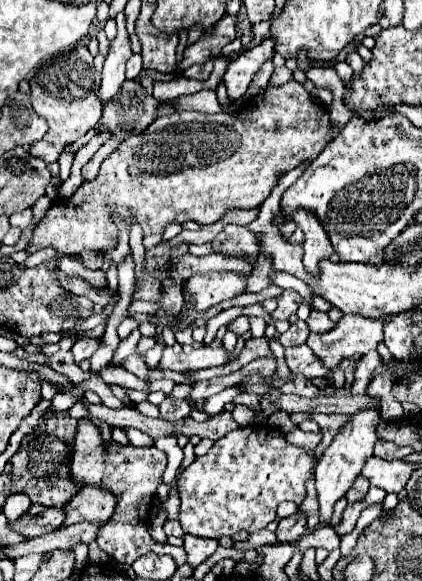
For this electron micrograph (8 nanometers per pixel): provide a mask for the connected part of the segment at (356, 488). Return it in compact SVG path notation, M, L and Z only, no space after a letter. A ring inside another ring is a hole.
M358 475L358 477L356 477L356 481L352 483L352 487L350 487L350 489L348 489L348 493L346 493L348 503L362 501L362 499L366 497L366 493L368 493L368 487L370 487L370 483L368 483L362 475Z

